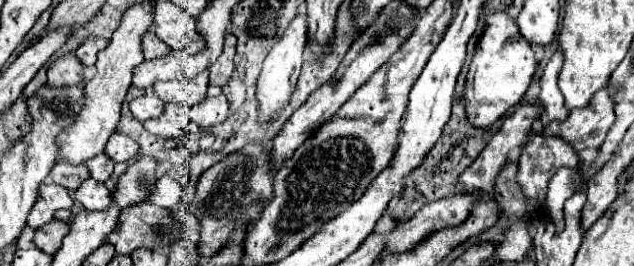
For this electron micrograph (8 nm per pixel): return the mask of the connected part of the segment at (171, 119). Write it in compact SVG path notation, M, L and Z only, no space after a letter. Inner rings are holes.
M166 103L166 111L160 117L148 119L144 123L144 127L160 137L180 137L186 133L190 125L190 117L188 117L188 109L182 105L174 105L174 103Z

